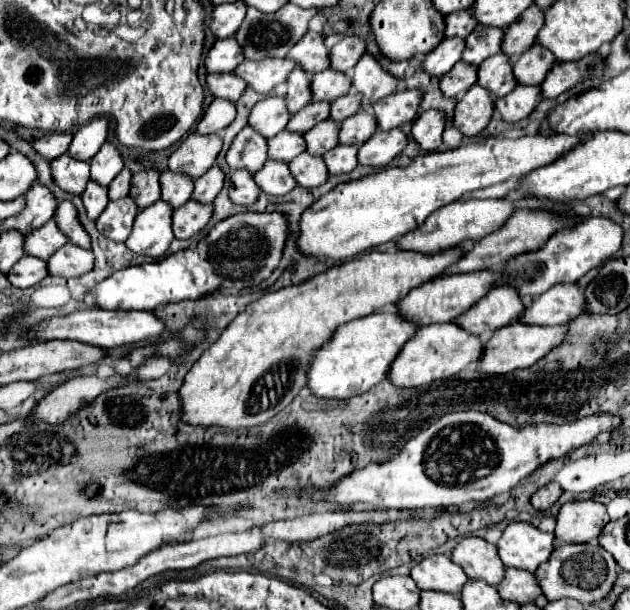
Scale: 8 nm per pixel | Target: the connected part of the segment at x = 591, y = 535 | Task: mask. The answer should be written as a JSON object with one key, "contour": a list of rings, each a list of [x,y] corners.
{"contour":[[[572,501],[564,503],[558,513],[556,539],[562,543],[586,543],[598,539],[606,523],[610,521],[606,505],[596,501]]]}

